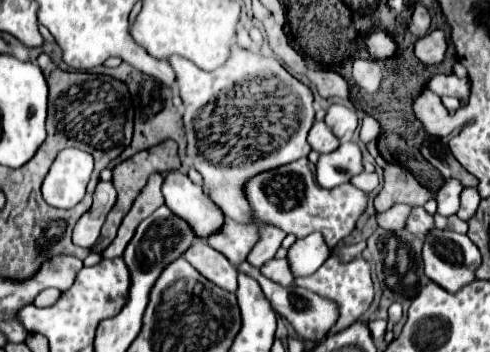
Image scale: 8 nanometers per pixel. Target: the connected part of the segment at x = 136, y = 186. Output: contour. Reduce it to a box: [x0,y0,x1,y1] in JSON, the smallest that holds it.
[95,145,181,251]

